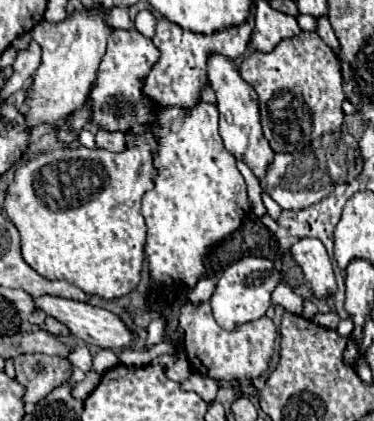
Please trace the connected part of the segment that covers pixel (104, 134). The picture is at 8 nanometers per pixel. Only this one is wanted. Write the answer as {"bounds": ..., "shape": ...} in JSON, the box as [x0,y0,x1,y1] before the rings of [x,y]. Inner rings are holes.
{"bounds":[96,130,126,150],"shape":[[[98,130],[96,132],[96,146],[102,146],[106,150],[122,150],[122,146],[126,146],[126,136],[122,132]]]}

